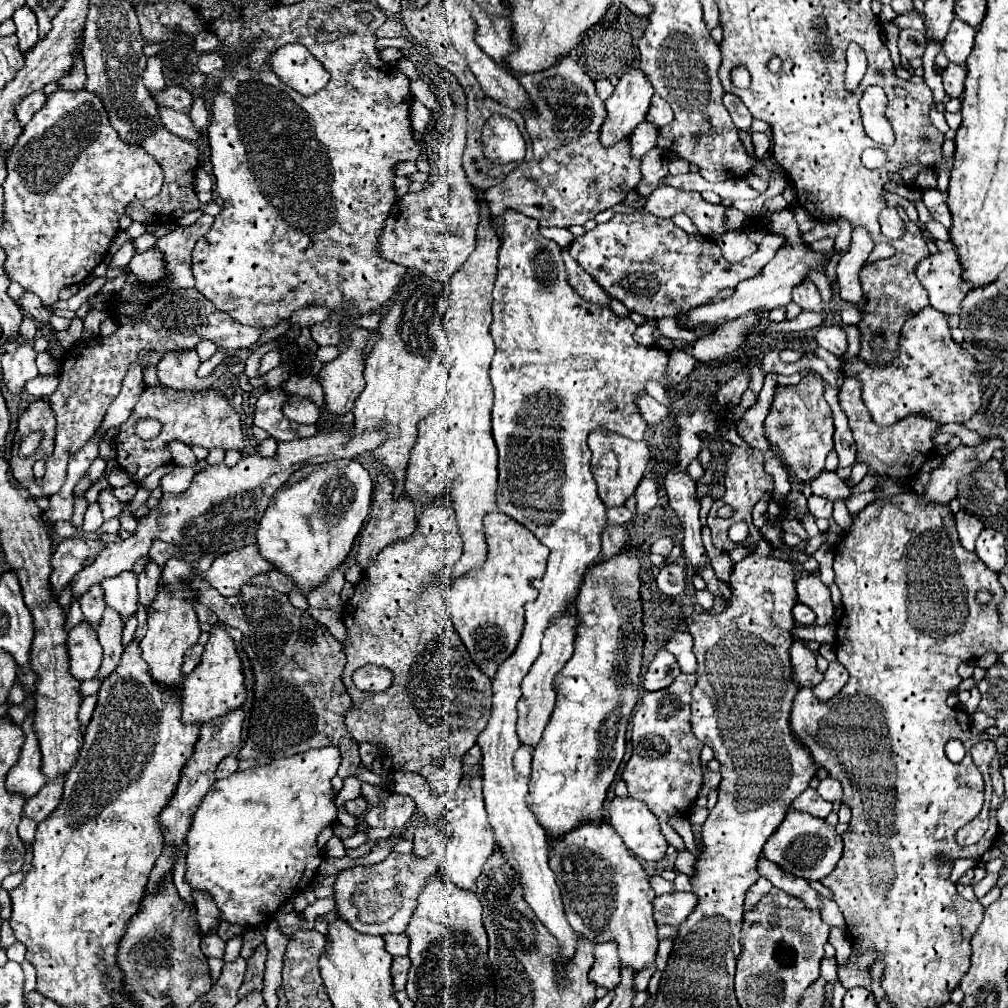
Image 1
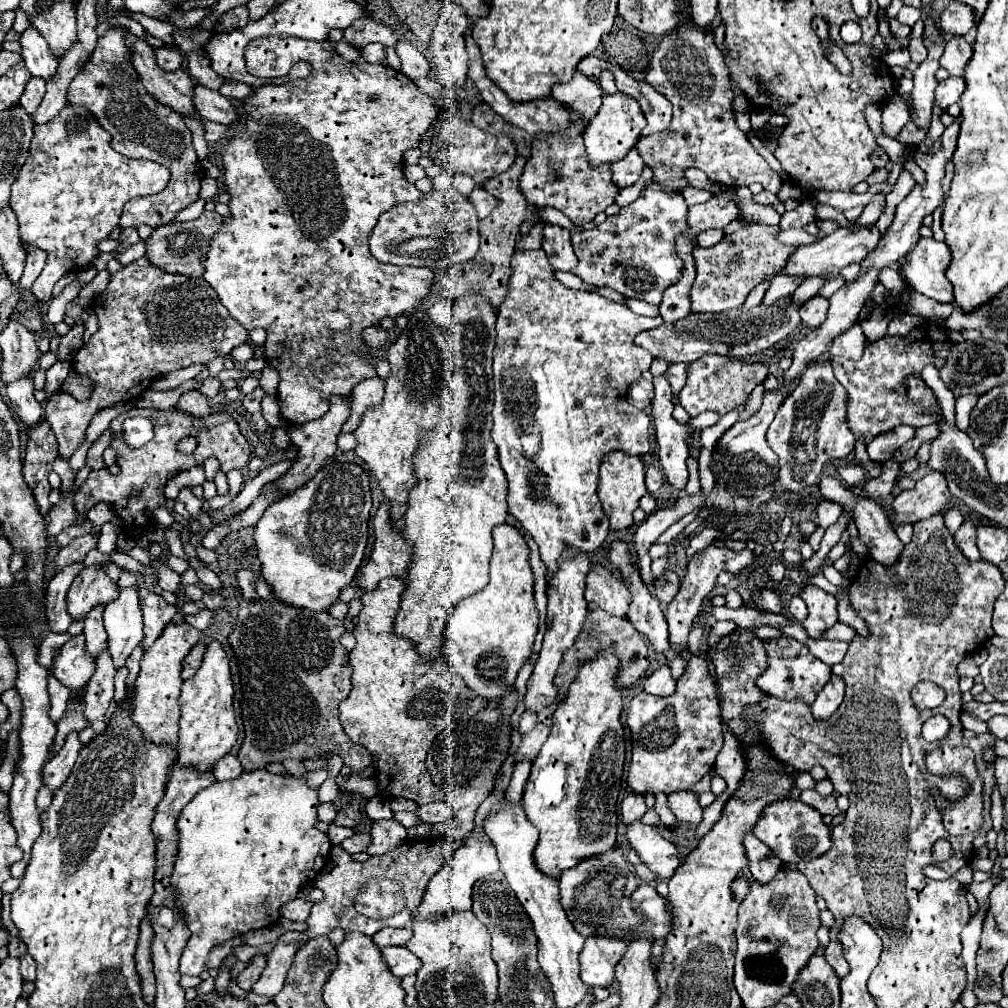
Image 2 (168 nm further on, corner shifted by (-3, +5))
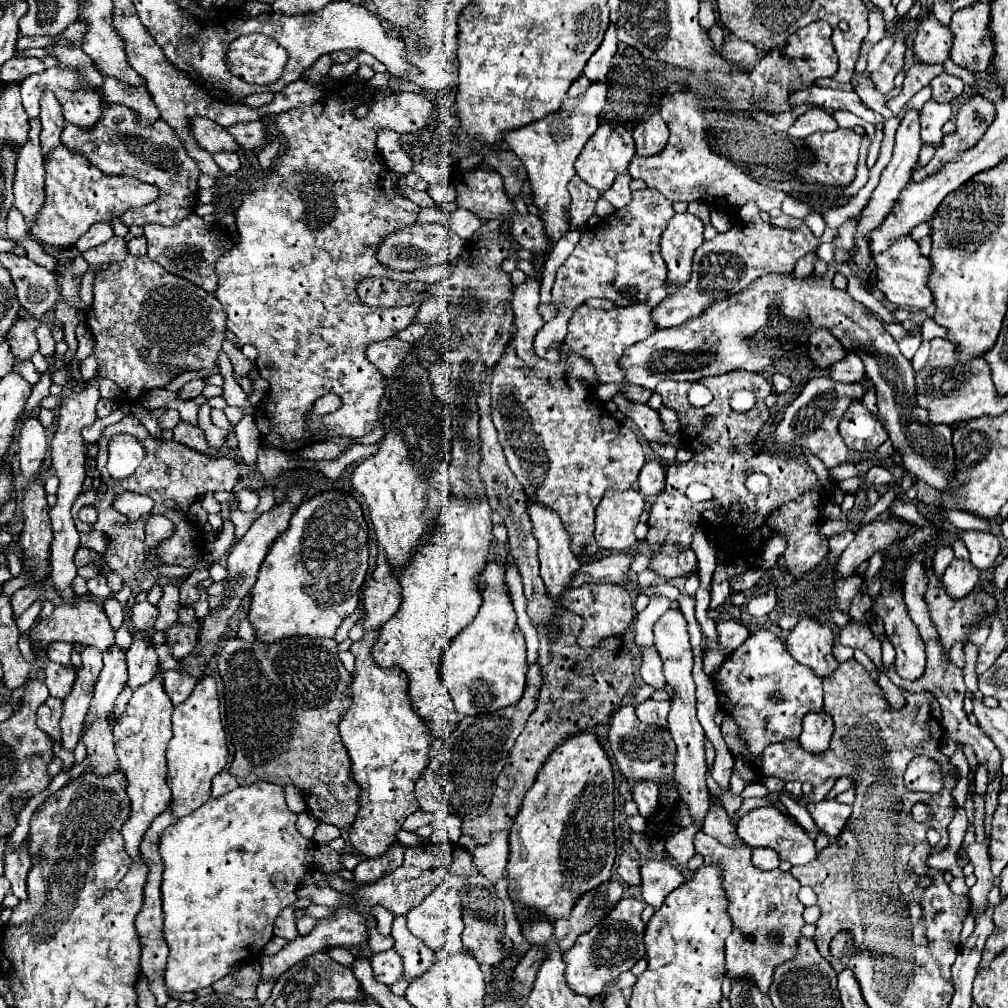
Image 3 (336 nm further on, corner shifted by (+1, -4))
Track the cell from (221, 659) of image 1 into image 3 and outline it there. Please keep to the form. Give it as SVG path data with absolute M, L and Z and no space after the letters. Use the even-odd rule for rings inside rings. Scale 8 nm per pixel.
M211 674L201 676L191 696L175 706L173 712L173 738L167 746L167 784L173 792L171 808L175 816L183 818L197 810L211 798L211 778L219 774L229 758L227 738L221 724L217 682Z

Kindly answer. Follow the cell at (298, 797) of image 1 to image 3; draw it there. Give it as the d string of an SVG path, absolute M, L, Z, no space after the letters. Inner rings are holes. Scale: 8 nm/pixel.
M257 782L251 786L239 786L233 792L221 796L221 798L211 798L209 802L205 802L201 808L197 808L195 812L191 812L189 816L181 818L177 824L169 826L163 830L161 842L159 842L159 852L163 858L163 884L161 884L161 892L163 892L163 914L165 914L165 928L163 928L163 936L167 940L169 946L169 958L167 958L167 970L165 970L165 982L167 988L173 992L195 992L199 988L205 988L209 984L213 984L215 980L223 978L231 966L239 960L257 960L261 956L263 946L273 938L273 922L277 918L277 914L295 904L297 896L297 886L305 880L305 876L311 872L311 864L315 862L315 846L311 840L303 838L297 828L297 814L293 814L287 804L285 804L285 796L281 786L277 784L269 784L269 782Z

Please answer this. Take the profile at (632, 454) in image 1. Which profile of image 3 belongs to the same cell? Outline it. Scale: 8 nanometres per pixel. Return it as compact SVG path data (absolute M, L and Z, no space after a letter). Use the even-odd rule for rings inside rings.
M629 488L625 492L605 492L595 512L595 540L599 548L607 550L631 550L637 542L633 530L643 512L645 498L639 490Z

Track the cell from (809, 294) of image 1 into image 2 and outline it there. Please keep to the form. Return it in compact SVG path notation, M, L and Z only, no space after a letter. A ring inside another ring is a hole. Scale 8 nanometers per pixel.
M815 295L801 305L799 315L807 327L819 327L827 317L827 309L829 309L829 301L825 297Z

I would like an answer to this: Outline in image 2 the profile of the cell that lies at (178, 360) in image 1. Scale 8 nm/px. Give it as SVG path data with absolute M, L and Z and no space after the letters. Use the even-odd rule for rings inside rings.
M197 389L185 391L179 399L179 403L175 405L175 409L181 411L181 413L187 413L191 417L199 417L199 419L203 419L211 413L211 407L209 407L207 399Z

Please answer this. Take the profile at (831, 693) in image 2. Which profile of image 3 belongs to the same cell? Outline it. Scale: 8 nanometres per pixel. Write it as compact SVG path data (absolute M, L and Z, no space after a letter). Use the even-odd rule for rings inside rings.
M821 710L821 712L809 712L803 720L803 732L799 736L801 746L807 752L823 752L829 746L833 734L833 718Z

